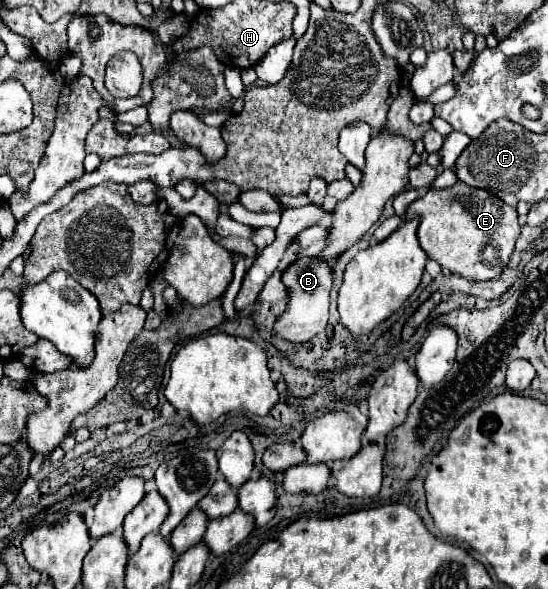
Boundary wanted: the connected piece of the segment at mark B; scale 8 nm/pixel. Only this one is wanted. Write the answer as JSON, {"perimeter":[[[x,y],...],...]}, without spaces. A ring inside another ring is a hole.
{"perimeter":[[[301,256],[281,274],[289,296],[285,312],[275,320],[275,332],[289,342],[309,342],[313,336],[321,334],[329,322],[329,292],[333,286],[333,266],[327,260]]]}

